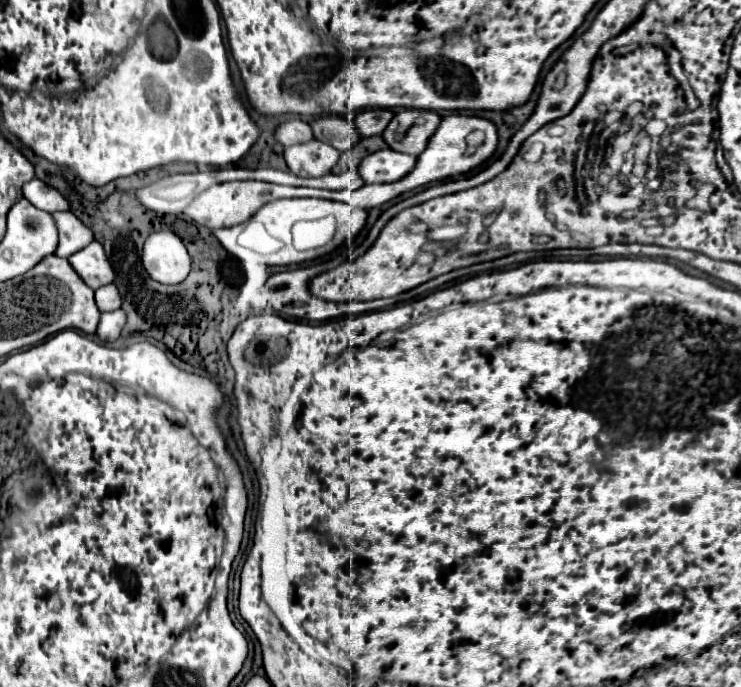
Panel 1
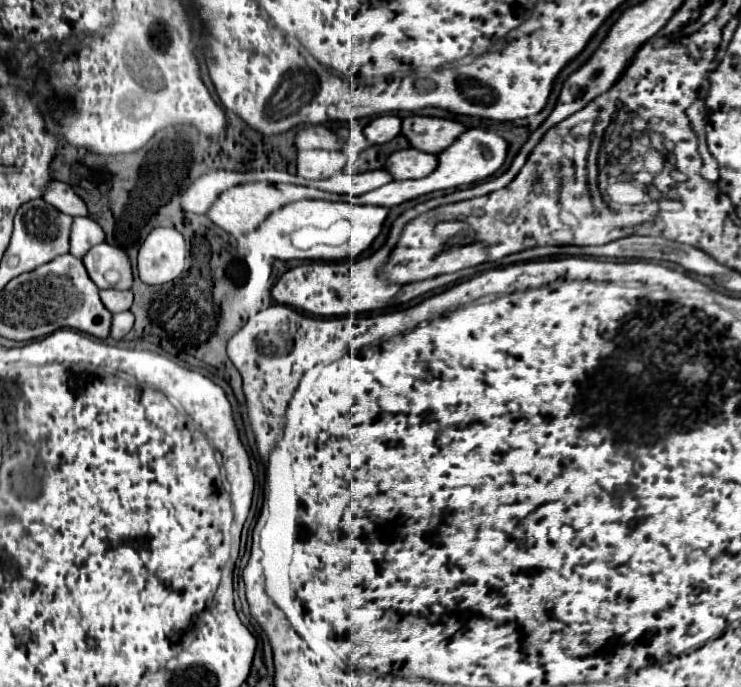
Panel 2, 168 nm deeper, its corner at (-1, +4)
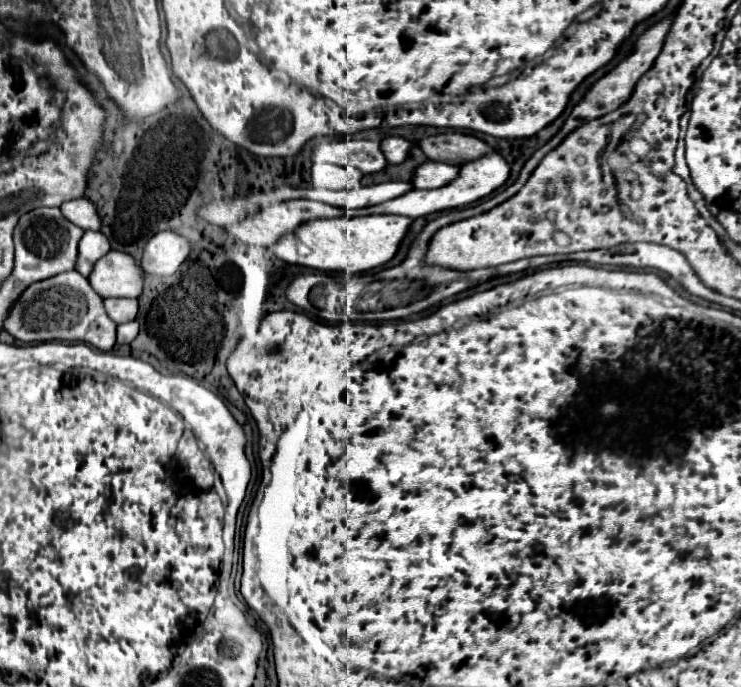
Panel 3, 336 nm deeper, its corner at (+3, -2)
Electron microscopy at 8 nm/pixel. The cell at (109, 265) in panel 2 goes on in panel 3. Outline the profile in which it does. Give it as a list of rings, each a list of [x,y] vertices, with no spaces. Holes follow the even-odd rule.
[[[111,250],[103,256],[89,276],[93,290],[97,290],[101,298],[139,298],[143,280],[145,272],[141,266],[131,254],[119,250]]]

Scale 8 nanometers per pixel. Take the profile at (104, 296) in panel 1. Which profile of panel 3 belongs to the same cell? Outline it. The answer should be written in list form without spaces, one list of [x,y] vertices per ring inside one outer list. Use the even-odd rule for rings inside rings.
[[[107,298],[105,310],[107,310],[109,318],[113,318],[117,324],[123,324],[123,322],[135,320],[139,304],[137,304],[137,300],[131,300],[131,298]]]

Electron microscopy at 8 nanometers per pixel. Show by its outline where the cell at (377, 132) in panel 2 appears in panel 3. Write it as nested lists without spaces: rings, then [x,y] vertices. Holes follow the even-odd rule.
[[[389,136],[385,140],[381,140],[381,150],[385,152],[385,158],[389,160],[389,164],[403,164],[409,156],[411,150],[411,142],[399,136]]]

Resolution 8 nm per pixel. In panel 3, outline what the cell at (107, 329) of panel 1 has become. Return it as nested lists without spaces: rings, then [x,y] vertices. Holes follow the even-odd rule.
[[[135,320],[119,324],[117,326],[117,344],[129,344],[137,338],[137,334],[139,334],[139,324]]]

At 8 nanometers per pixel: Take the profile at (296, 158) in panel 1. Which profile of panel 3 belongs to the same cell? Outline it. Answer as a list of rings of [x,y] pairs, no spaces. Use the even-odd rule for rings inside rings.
[[[313,164],[313,186],[327,190],[351,190],[361,184],[363,172],[353,166]]]

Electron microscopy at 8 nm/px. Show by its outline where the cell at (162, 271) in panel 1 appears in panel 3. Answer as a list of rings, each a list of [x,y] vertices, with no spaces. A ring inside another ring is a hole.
[[[175,230],[157,232],[145,246],[141,268],[147,274],[171,276],[187,260],[189,252],[191,252],[189,240],[177,234]]]

